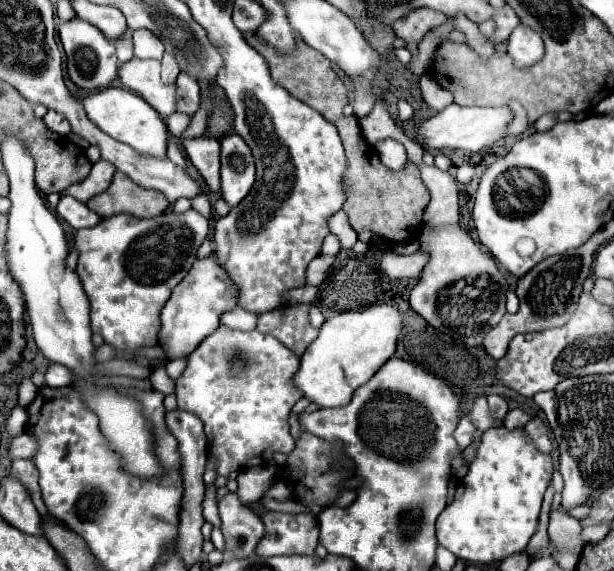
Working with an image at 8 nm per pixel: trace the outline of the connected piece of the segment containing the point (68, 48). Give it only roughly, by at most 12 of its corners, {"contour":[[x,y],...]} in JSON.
{"contour":[[90,22],[58,26],[70,80],[108,88],[118,70],[114,44]]}

